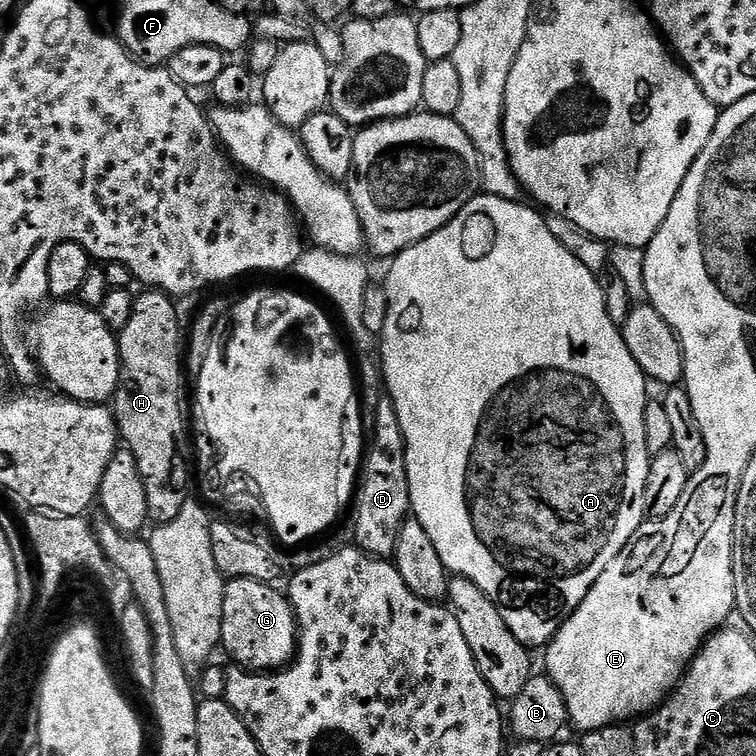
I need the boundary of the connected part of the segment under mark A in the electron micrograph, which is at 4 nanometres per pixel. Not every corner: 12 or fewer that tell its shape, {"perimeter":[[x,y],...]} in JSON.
{"perimeter":[[487,194],[400,252],[411,515],[552,643],[646,519],[606,288]]}

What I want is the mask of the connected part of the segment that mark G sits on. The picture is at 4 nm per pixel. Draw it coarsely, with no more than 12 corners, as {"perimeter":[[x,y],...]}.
{"perimeter":[[228,580],[223,651],[253,673],[292,663],[296,611],[257,580]]}

